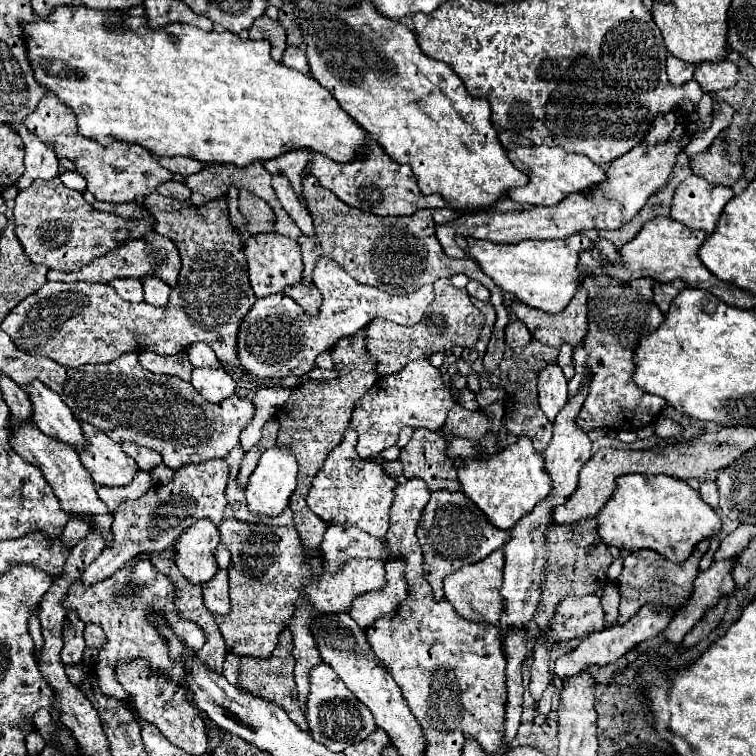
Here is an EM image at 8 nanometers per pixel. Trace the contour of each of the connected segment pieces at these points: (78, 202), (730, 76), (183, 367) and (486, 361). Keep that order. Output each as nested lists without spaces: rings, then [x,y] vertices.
[[[59,177],[49,181],[37,179],[27,189],[21,189],[15,199],[15,235],[33,263],[53,271],[79,271],[97,257],[121,247],[125,241],[115,239],[115,231],[127,229],[129,241],[151,231],[151,219],[119,219],[107,211],[89,205],[83,193],[67,189]]]
[[[729,59],[719,63],[701,63],[695,69],[695,81],[703,87],[703,91],[727,89],[739,81],[739,67]]]
[[[143,351],[139,355],[139,363],[145,369],[153,371],[153,373],[175,375],[175,377],[179,377],[183,381],[189,381],[191,379],[191,371],[193,371],[193,365],[189,363],[185,351],[179,351],[175,355],[159,355],[155,351]]]
[[[309,175],[303,179],[303,195],[309,205],[309,213],[313,217],[315,225],[315,241],[307,237],[299,237],[301,253],[303,253],[303,276],[306,283],[312,283],[312,272],[315,268],[315,255],[329,255],[333,261],[337,261],[357,283],[373,285],[381,291],[387,291],[391,295],[405,295],[409,291],[419,289],[421,285],[433,283],[441,277],[451,277],[455,273],[465,273],[471,279],[481,281],[485,287],[491,289],[491,303],[497,311],[497,321],[493,327],[493,337],[487,345],[483,357],[483,367],[487,373],[493,373],[505,351],[505,339],[503,331],[509,323],[507,309],[503,305],[503,293],[501,289],[487,277],[479,265],[473,259],[451,259],[443,255],[443,249],[435,237],[435,223],[433,223],[433,211],[431,209],[419,209],[413,215],[403,217],[377,217],[371,213],[363,213],[359,209],[353,209],[339,201],[337,195],[327,191],[319,185],[319,181]]]

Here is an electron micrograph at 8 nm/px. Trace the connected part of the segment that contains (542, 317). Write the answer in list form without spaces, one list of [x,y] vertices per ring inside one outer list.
[[[579,287],[571,303],[559,315],[547,315],[545,311],[527,307],[519,301],[511,303],[511,311],[529,327],[529,331],[541,329],[541,333],[533,333],[533,337],[539,339],[541,343],[559,349],[559,345],[567,341],[569,345],[577,347],[587,333],[587,325],[585,325],[587,293],[581,291],[583,289]]]

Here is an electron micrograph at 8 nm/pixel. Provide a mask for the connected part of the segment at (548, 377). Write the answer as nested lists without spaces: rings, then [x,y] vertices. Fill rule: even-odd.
[[[545,363],[539,371],[539,405],[543,413],[553,421],[555,415],[567,403],[567,379],[563,371],[559,371],[557,363]]]

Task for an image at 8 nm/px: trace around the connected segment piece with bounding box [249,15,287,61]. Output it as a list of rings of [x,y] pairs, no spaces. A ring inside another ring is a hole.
[[[263,15],[249,29],[249,37],[251,39],[269,39],[271,41],[271,57],[275,61],[281,61],[287,43],[285,43],[285,31],[279,25],[279,21],[271,21],[267,15]]]

